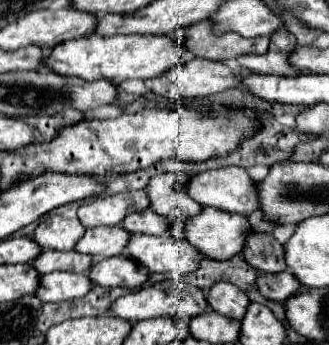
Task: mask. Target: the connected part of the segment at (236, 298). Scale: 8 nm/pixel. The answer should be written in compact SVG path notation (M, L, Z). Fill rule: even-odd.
M229 282L213 284L207 296L207 302L215 312L233 320L241 320L249 306L249 298L237 286L231 286Z

